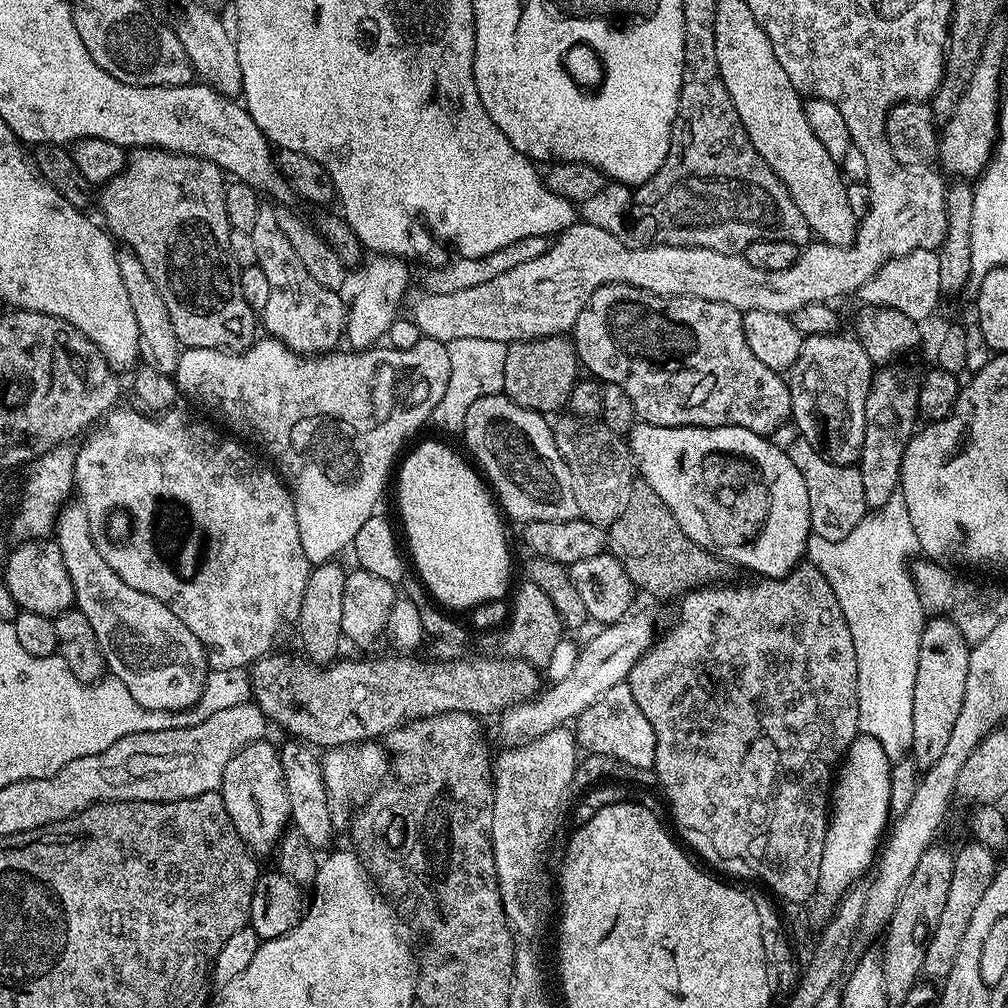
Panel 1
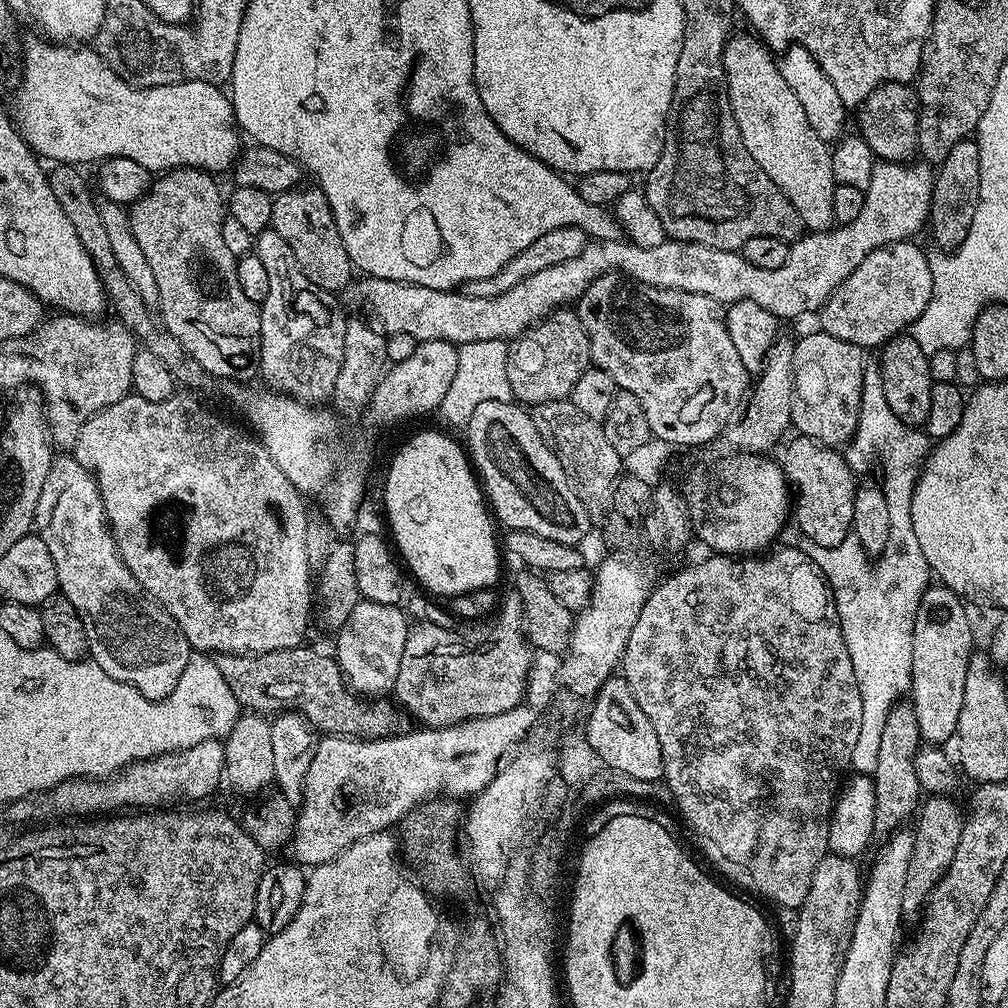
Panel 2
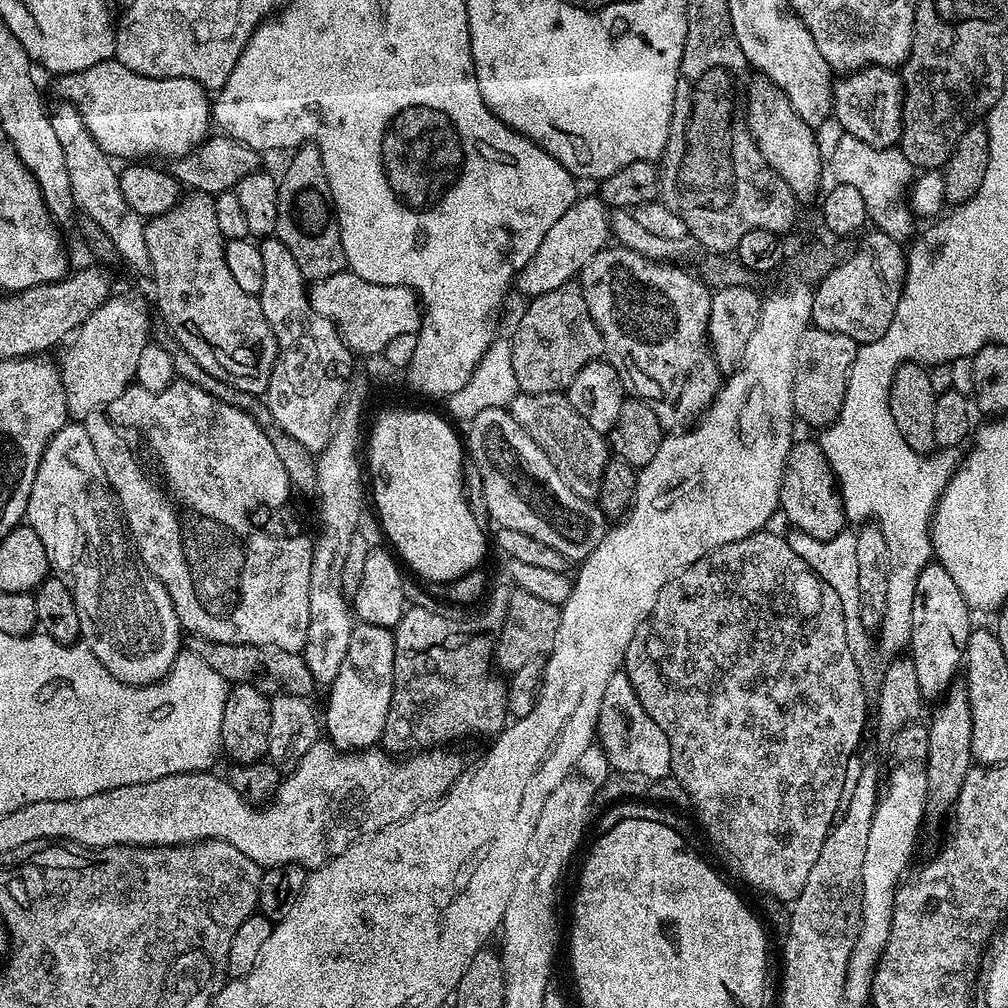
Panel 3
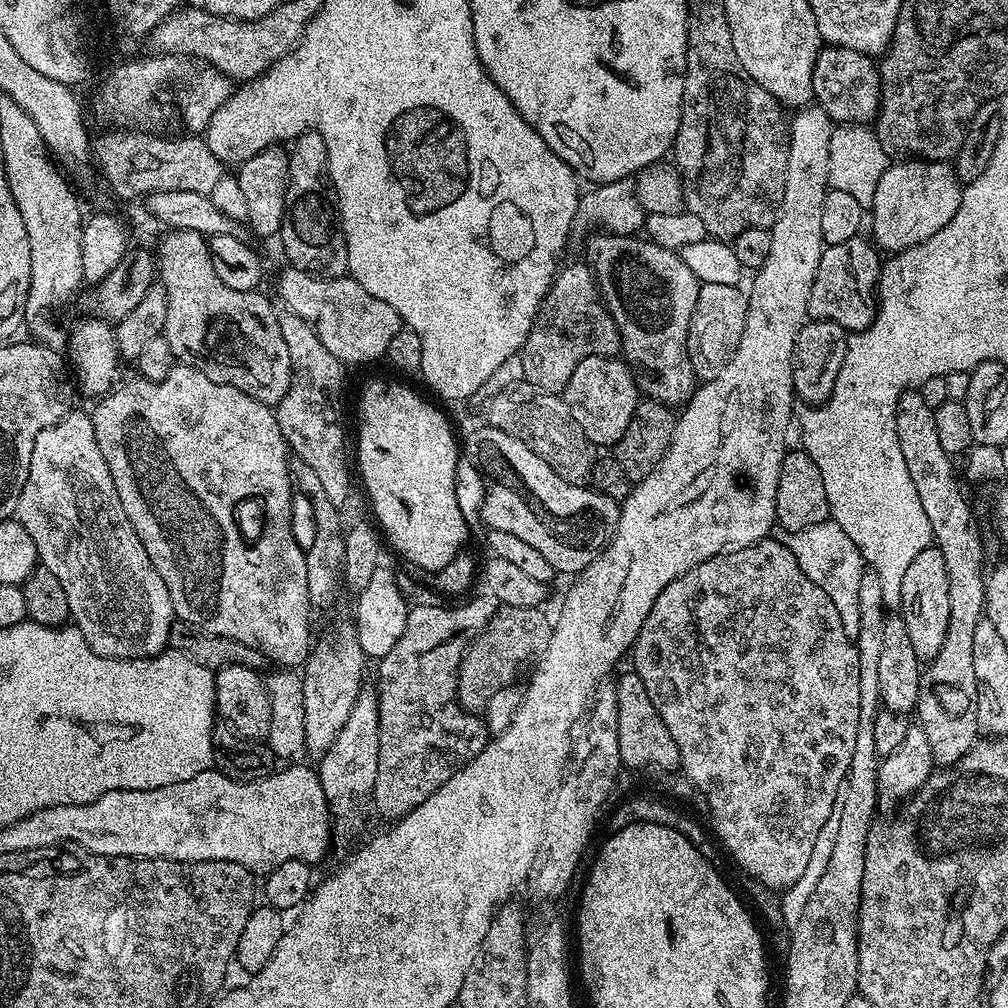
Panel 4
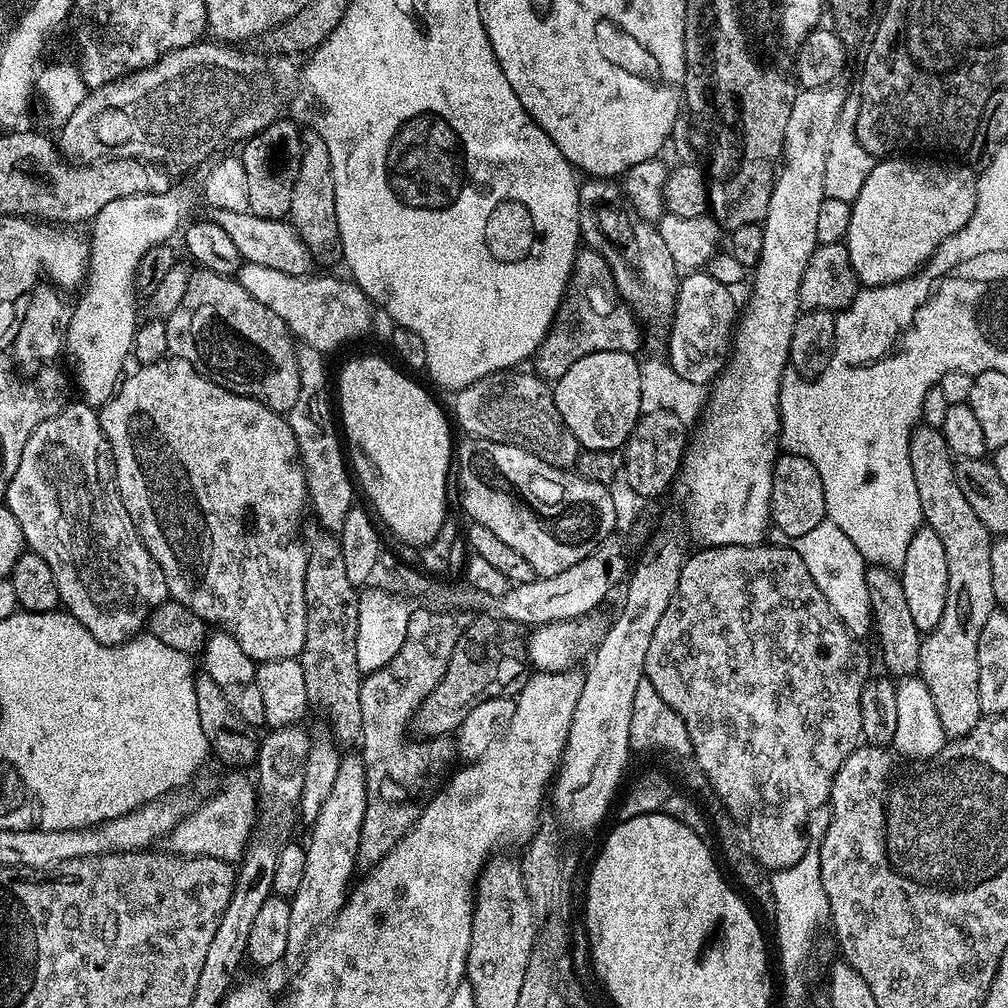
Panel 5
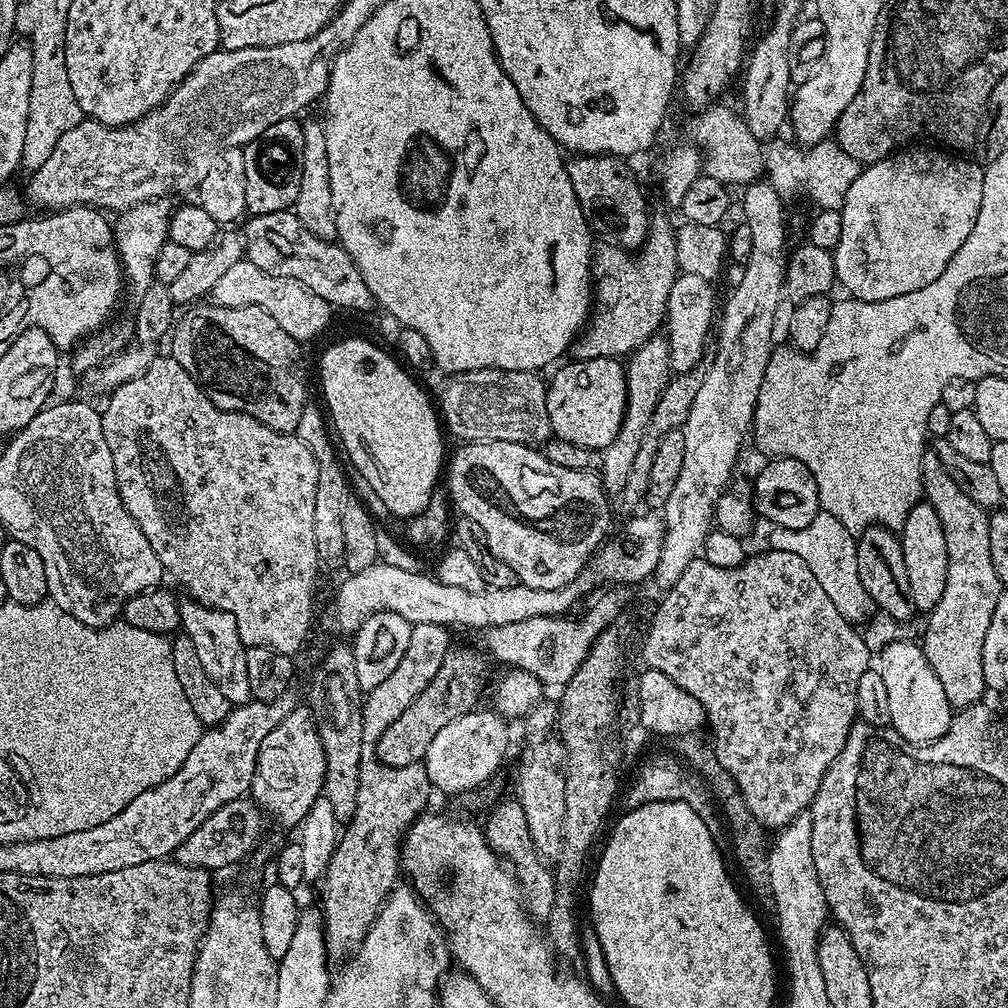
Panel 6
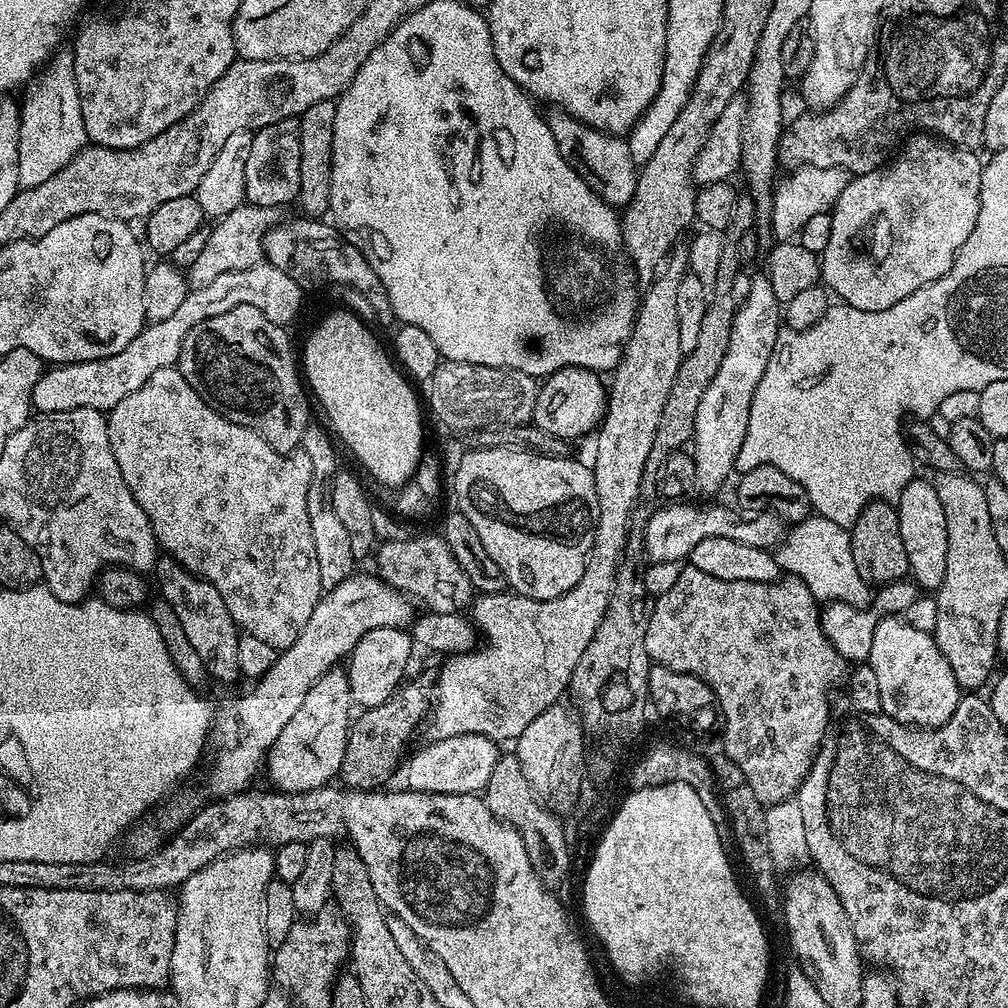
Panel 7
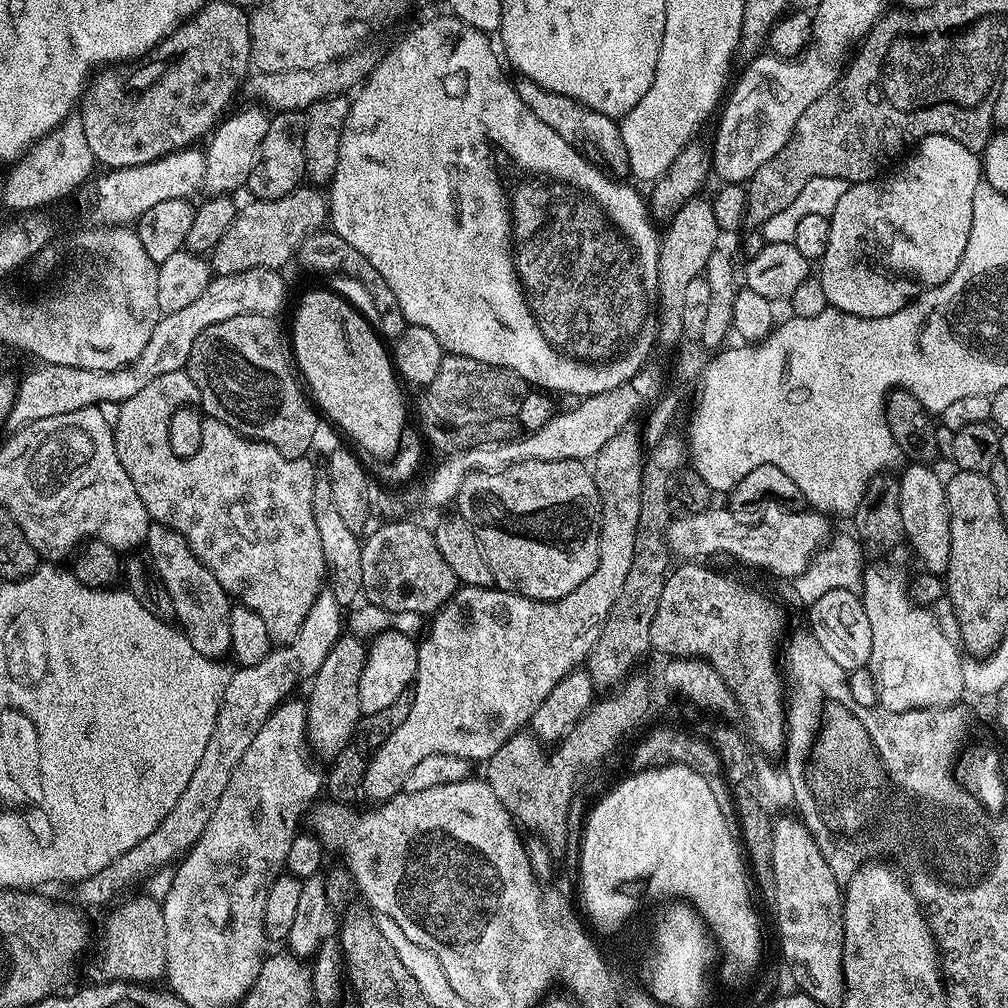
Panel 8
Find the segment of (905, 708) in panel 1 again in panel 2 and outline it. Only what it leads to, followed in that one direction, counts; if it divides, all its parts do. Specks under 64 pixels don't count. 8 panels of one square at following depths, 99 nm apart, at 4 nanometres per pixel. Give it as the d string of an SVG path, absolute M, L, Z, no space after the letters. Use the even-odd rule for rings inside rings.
M872 362L865 363L860 417L856 434L846 445L846 455L848 465L857 474L863 474L875 460L880 463L880 468L884 471L882 487L886 502L889 503L891 528L897 532L892 550L885 551L877 559L880 580L876 580L876 588L872 588L868 596L860 596L860 604L856 604L856 612L868 612L868 616L864 616L864 620L856 616L856 624L842 624L844 616L839 618L842 632L848 632L843 641L846 642L850 660L854 665L855 682L858 683L858 692L862 699L861 733L858 734L850 758L853 771L859 775L872 774L878 764L879 739L882 738L886 716L893 705L903 697L901 695L905 695L911 689L914 620L917 617L918 603L930 586L932 575L925 554L919 549L913 523L908 518L916 481L920 478L920 469L924 467L933 447L933 441L927 435L902 423L892 413L890 406L886 406L886 394L882 394L879 367Z

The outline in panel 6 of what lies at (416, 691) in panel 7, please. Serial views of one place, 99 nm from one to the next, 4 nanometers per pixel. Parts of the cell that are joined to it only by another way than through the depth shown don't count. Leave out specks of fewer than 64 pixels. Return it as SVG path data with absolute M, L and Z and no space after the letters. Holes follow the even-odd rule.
M453 647L446 654L442 666L438 666L438 674L430 681L430 686L386 726L382 738L376 743L376 758L391 768L401 768L411 764L421 763L438 730L454 718L462 718L462 714L473 711L484 692L484 683L488 680L488 664L483 651L475 652L472 648Z

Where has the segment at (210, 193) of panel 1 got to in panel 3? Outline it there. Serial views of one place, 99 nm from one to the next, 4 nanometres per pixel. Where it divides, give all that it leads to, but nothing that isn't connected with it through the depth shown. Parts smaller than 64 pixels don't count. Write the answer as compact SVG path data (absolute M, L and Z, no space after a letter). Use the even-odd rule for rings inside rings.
M203 192L185 195L166 214L151 217L145 223L146 247L150 250L150 280L156 283L156 304L166 327L172 331L175 343L194 358L214 378L221 379L238 390L263 394L276 365L277 350L274 330L262 314L259 296L246 294L230 275L224 257L224 236L218 230L218 214L214 214L214 199Z

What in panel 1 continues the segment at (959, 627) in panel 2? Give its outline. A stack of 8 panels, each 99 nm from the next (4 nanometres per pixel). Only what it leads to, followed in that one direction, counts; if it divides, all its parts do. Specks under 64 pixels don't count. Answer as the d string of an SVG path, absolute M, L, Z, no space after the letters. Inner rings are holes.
M945 616L929 619L921 630L921 645L918 646L917 677L914 680L913 696L913 744L911 759L915 760L917 769L926 770L942 758L946 750L946 742L950 742L950 733L954 731L954 722L962 709L963 695L966 689L967 660L970 645L965 640L958 626Z

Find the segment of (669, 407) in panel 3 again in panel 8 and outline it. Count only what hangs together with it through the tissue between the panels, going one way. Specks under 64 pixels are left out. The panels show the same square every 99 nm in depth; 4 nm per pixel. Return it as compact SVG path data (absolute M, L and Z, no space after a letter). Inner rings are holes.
M520 78L517 81L514 87L518 98L522 98L528 109L538 114L538 118L542 118L542 122L546 122L554 134L562 134L562 138L566 138L574 150L582 153L590 163L607 170L613 177L620 178L628 172L628 155L622 146L620 125L613 117L598 114L598 110L590 110L590 106L566 94L554 94L554 90L546 90L532 80Z

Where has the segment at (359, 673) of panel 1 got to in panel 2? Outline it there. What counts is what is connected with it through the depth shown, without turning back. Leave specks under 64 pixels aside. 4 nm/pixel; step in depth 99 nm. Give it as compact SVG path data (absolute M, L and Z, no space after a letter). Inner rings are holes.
M309 646L298 648L283 648L269 652L249 652L237 654L235 652L215 653L214 659L222 678L226 678L226 686L234 690L234 698L245 709L256 714L272 714L277 710L295 710L305 716L316 729L317 733L329 736L350 736L361 740L381 740L384 736L397 735L401 713L395 703L387 699L376 698L369 702L353 692L348 686L340 668L331 655L323 656Z

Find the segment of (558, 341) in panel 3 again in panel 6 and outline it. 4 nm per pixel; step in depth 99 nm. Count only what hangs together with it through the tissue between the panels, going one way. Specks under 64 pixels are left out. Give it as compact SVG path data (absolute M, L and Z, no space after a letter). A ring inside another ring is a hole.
M668 216L649 219L648 238L635 254L615 242L597 239L592 245L594 299L580 335L572 341L571 359L627 358L637 352L661 331L668 314L670 286L677 275L676 228Z

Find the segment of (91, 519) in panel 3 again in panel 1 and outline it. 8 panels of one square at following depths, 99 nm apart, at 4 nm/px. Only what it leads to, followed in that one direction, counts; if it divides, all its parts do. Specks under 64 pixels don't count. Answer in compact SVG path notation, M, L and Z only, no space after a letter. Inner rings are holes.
M69 503L60 509L56 517L54 539L56 545L62 550L62 560L66 566L66 574L70 574L70 582L74 586L74 604L86 619L90 622L90 630L98 638L98 646L104 655L105 669L115 679L130 690L134 702L146 710L158 710L159 712L183 712L199 702L204 689L204 677L208 675L208 657L204 647L186 630L182 618L174 614L158 598L150 594L142 594L142 590L134 590L134 586L126 586L114 570L98 554L98 546L94 546L94 538L90 534L90 522L86 518L86 510L83 503Z

